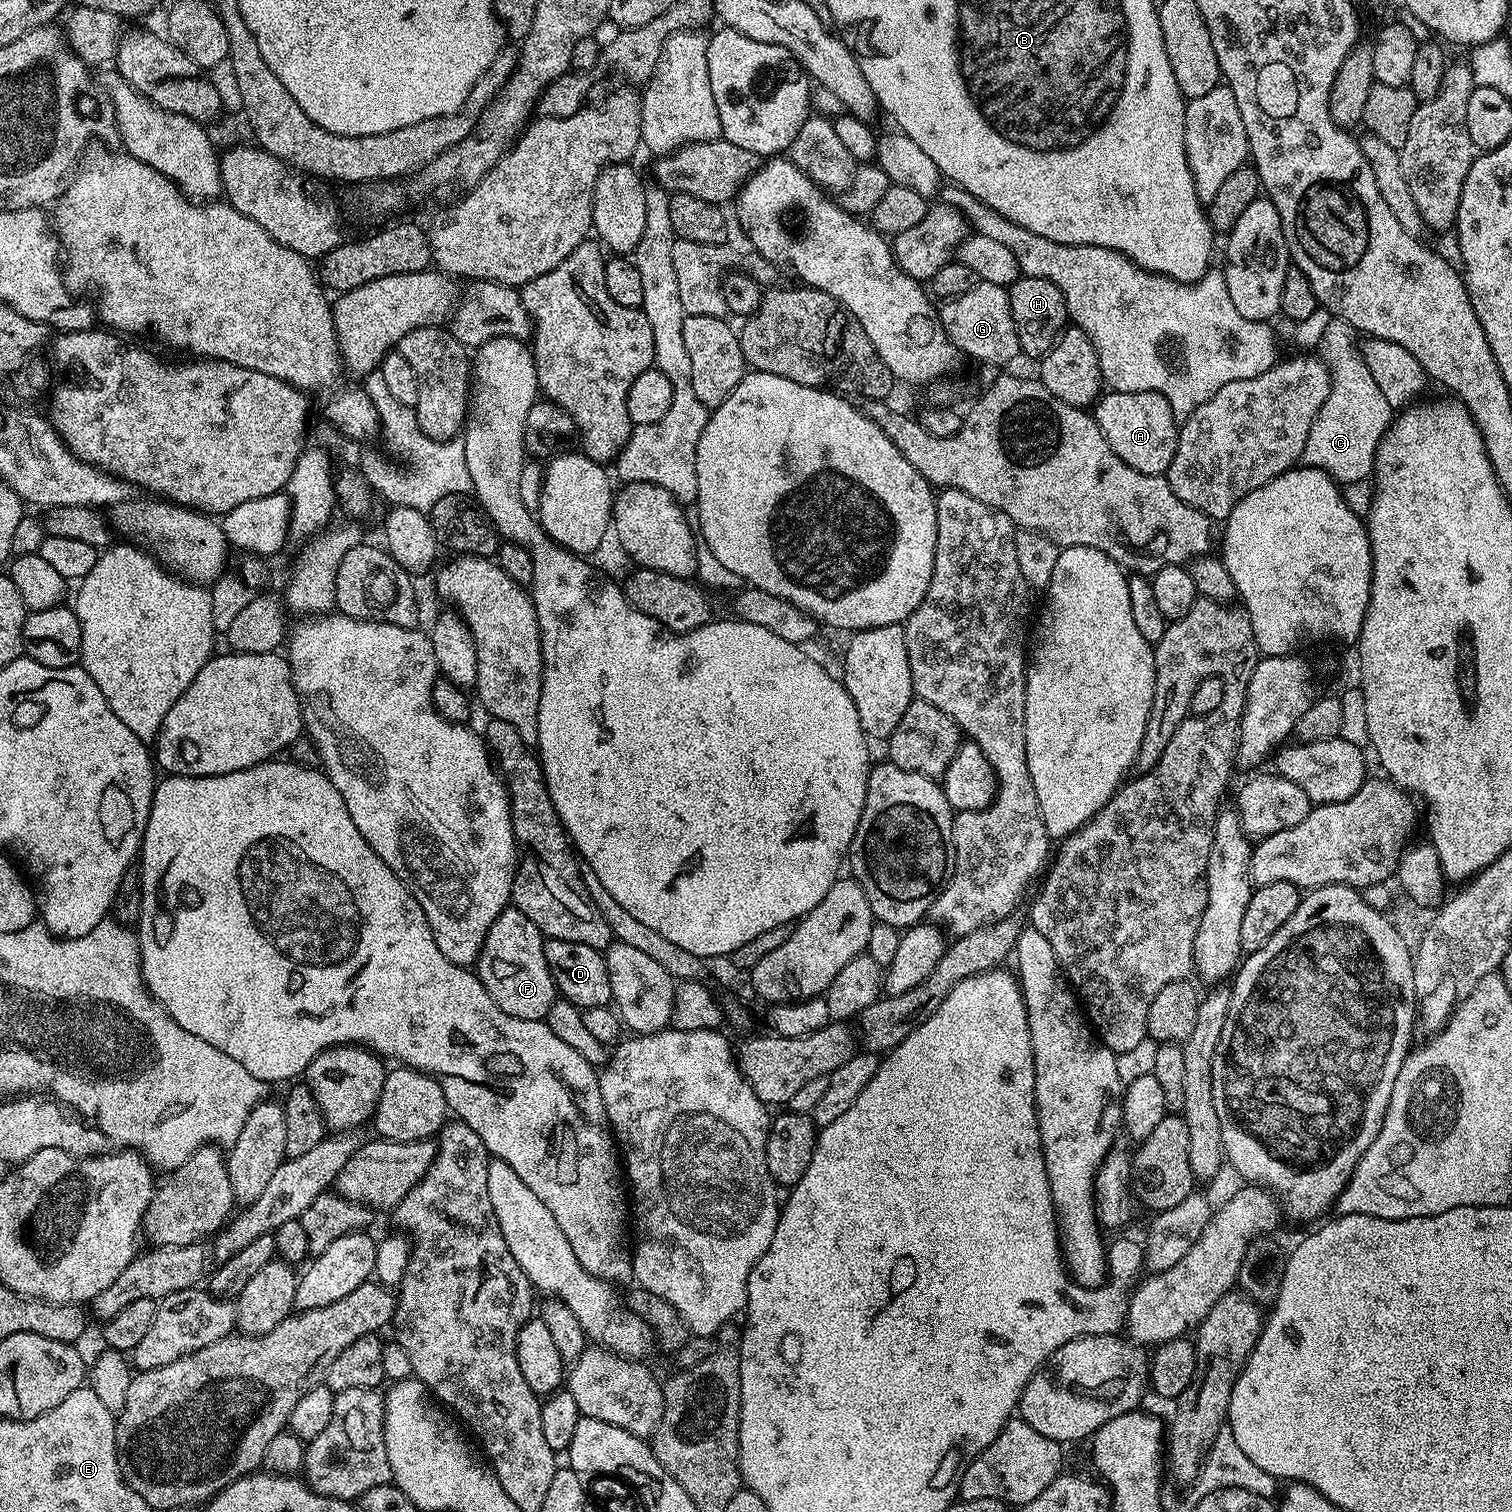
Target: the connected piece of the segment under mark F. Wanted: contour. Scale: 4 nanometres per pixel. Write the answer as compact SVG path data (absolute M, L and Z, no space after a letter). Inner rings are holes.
M514 906L504 908L486 934L474 971L482 986L486 986L490 998L494 998L494 1002L498 1002L498 1006L514 1018L544 1020L550 1006L558 999L550 966L546 966L545 939L538 926L534 926L534 922L530 922L530 918Z

